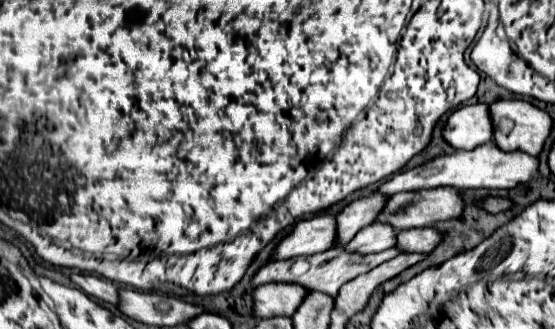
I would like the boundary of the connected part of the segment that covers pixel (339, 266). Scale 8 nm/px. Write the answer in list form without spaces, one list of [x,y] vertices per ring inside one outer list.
[[[336,248],[336,250],[326,250],[326,252],[320,252],[320,254],[312,254],[312,256],[296,256],[296,258],[288,258],[288,260],[278,260],[278,262],[262,266],[252,276],[250,288],[256,288],[256,286],[268,284],[268,282],[284,282],[284,284],[300,284],[308,292],[324,292],[328,296],[336,296],[336,292],[340,290],[342,284],[346,284],[348,280],[376,268],[384,260],[390,260],[398,254],[400,252],[396,252],[396,248],[378,252],[378,254],[364,254],[364,256],[362,254],[348,254],[342,248]]]

